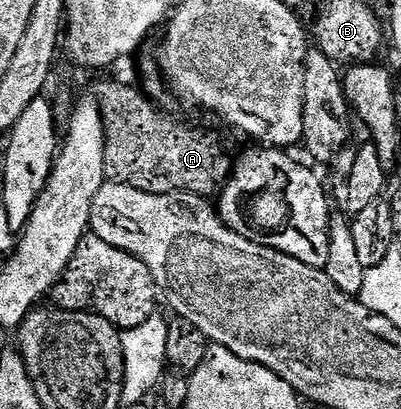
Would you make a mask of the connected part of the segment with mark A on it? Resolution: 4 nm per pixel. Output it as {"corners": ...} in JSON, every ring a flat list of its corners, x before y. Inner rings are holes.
{"corners":[[105,85,95,93,105,124,108,180,114,185,130,185,148,193,216,194,231,173,228,159,221,157,216,135,168,117,138,89,129,85]]}

